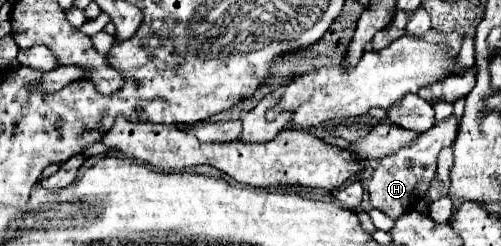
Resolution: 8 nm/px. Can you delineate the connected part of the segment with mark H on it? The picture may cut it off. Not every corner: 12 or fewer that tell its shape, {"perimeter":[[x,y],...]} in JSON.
{"perimeter":[[459,120],[437,122],[385,156],[369,180],[371,206],[397,220],[437,174]]}

